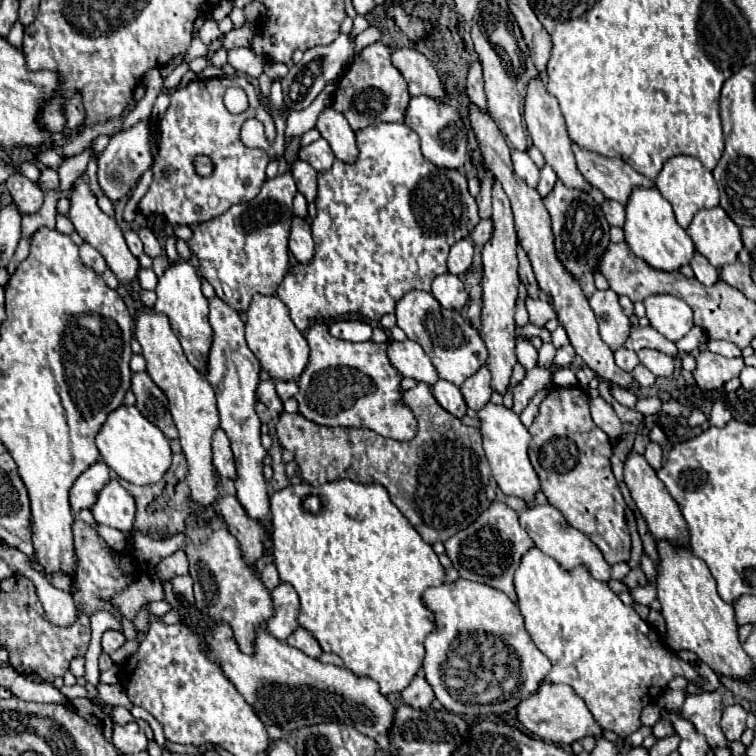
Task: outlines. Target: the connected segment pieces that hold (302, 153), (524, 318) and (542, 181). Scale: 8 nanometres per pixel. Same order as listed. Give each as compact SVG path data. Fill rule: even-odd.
M315 141L311 145L301 147L299 153L297 153L297 157L303 159L303 161L307 161L315 171L325 171L335 161L335 155L333 155L333 151L331 151L331 147L329 147L327 141Z
M521 283L518 289L518 299L515 307L514 320L517 326L524 326L529 323L529 315L525 305L525 297L527 296L526 287Z
M549 165L541 167L541 177L539 177L539 185L537 185L539 195L541 195L541 197L545 197L545 195L553 189L553 183L555 183L555 181L557 181L555 171L553 171Z

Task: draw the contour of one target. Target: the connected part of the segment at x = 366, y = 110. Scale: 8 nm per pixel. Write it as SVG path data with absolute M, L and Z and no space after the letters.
M373 43L361 51L353 65L343 71L339 79L339 89L333 99L333 107L345 115L349 125L357 131L369 123L379 121L403 121L405 107L411 95L403 75L391 65L391 47L383 43Z

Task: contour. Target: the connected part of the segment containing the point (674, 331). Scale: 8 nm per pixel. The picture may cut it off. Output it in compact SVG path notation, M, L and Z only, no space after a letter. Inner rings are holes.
M651 295L645 301L651 325L669 341L683 339L693 327L691 307L675 295Z

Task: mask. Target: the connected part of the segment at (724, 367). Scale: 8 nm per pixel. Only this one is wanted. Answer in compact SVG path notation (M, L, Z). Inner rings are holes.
M699 351L695 359L697 359L697 367L693 371L693 379L697 381L699 387L705 387L705 389L717 389L725 385L729 379L737 377L745 367L741 357L727 359L711 351Z

